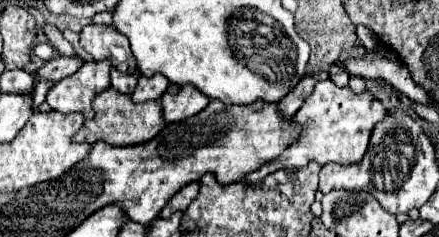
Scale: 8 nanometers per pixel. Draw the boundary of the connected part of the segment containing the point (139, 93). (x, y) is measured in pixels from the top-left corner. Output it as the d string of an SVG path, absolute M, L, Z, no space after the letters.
M156 73L152 77L142 75L138 85L136 85L136 91L132 93L132 99L136 103L144 103L144 101L150 101L150 99L158 101L164 95L164 91L168 89L168 85L170 85L170 81L160 73Z

